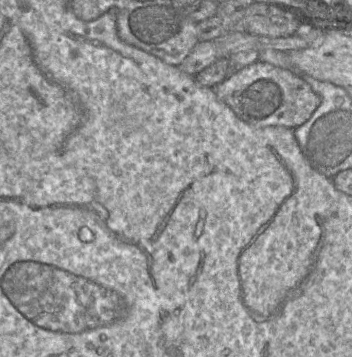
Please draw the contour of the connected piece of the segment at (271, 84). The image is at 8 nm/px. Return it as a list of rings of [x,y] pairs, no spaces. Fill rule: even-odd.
[[[260,60],[227,77],[214,90],[218,99],[240,120],[255,128],[284,126],[295,129],[309,120],[321,103],[321,97],[302,78]]]

